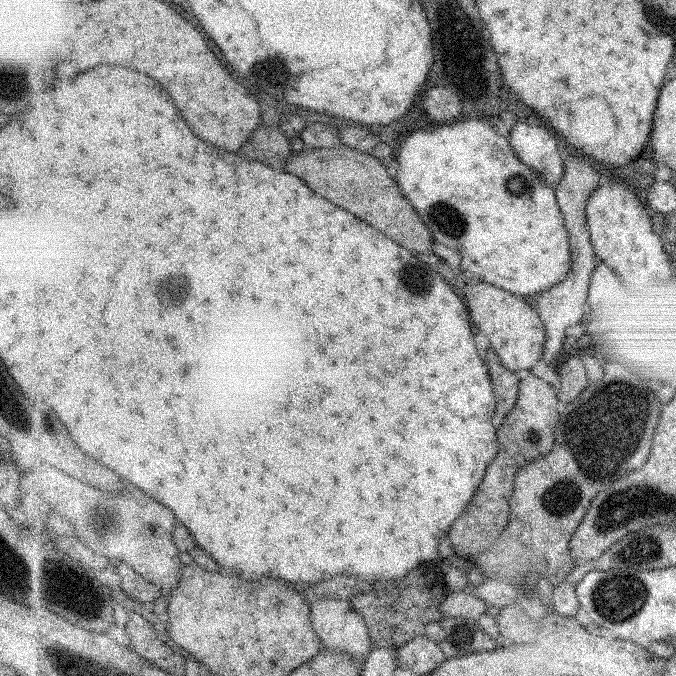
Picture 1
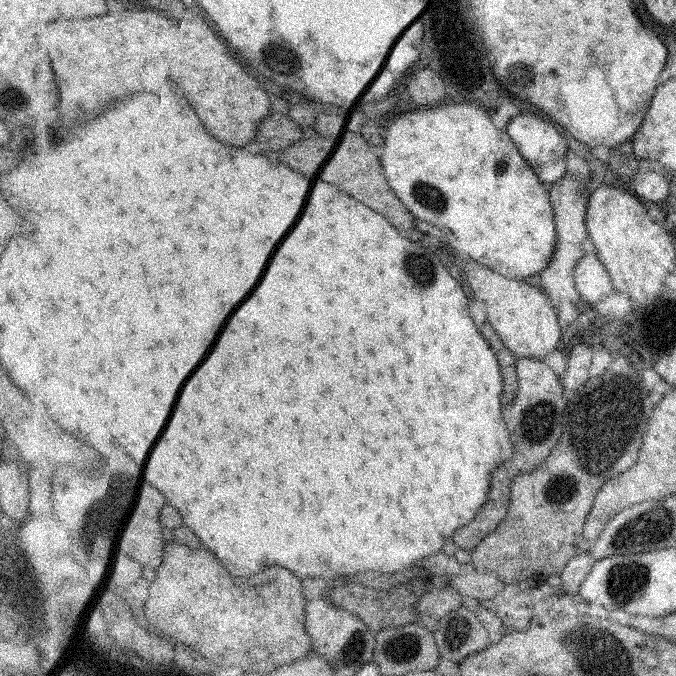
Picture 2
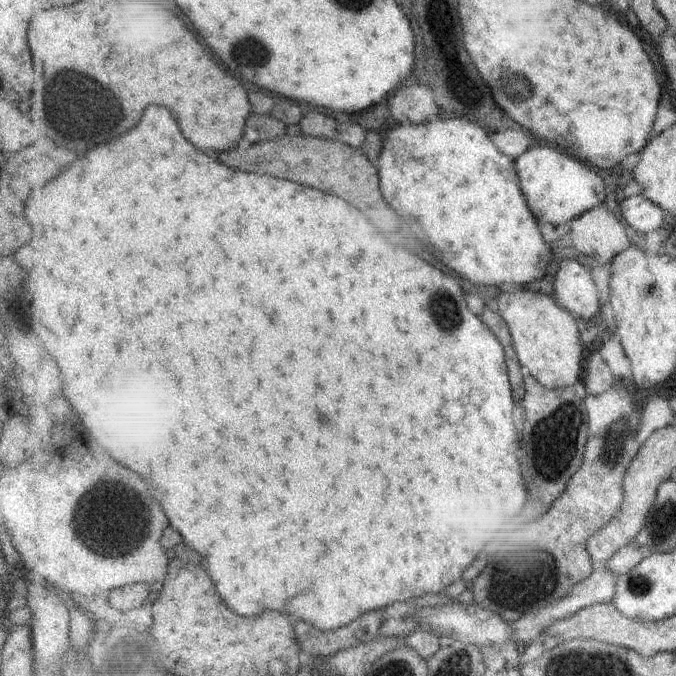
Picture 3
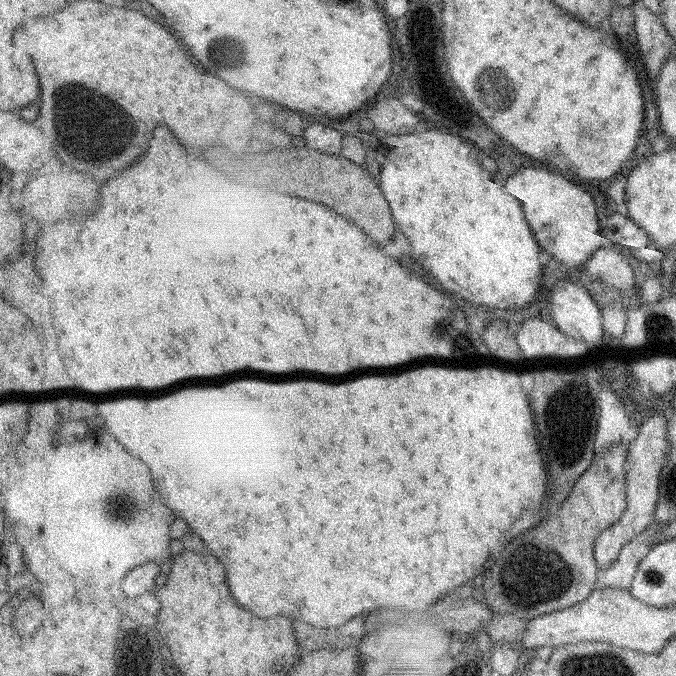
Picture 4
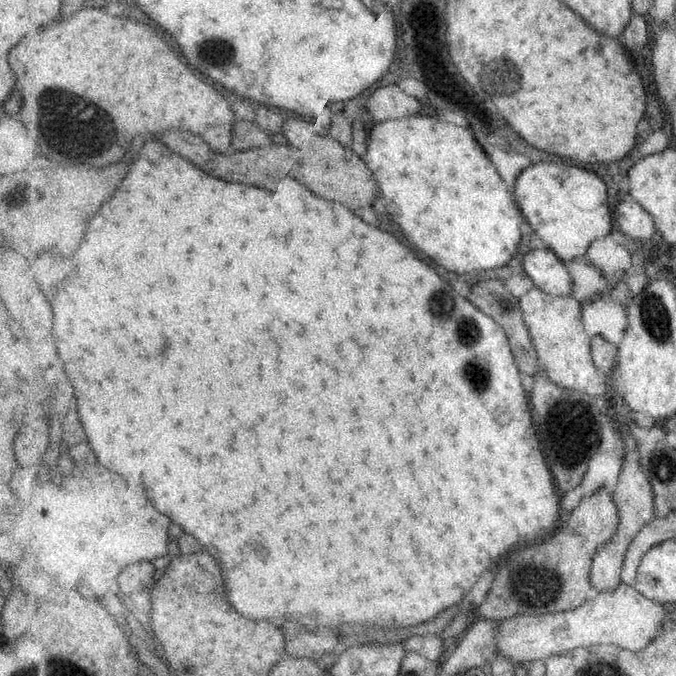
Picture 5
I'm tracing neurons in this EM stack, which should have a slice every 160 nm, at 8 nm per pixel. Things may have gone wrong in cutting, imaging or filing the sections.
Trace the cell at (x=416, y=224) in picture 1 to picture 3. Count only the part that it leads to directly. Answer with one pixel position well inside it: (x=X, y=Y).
(x=350, y=175)

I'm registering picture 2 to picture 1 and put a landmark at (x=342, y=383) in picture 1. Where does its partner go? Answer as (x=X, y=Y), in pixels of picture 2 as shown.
(x=334, y=366)

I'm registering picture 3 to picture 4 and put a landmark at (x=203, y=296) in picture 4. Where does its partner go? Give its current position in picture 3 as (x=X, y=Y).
(x=193, y=278)

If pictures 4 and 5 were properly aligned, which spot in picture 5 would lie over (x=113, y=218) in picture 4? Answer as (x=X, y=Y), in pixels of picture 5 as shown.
(x=98, y=214)

